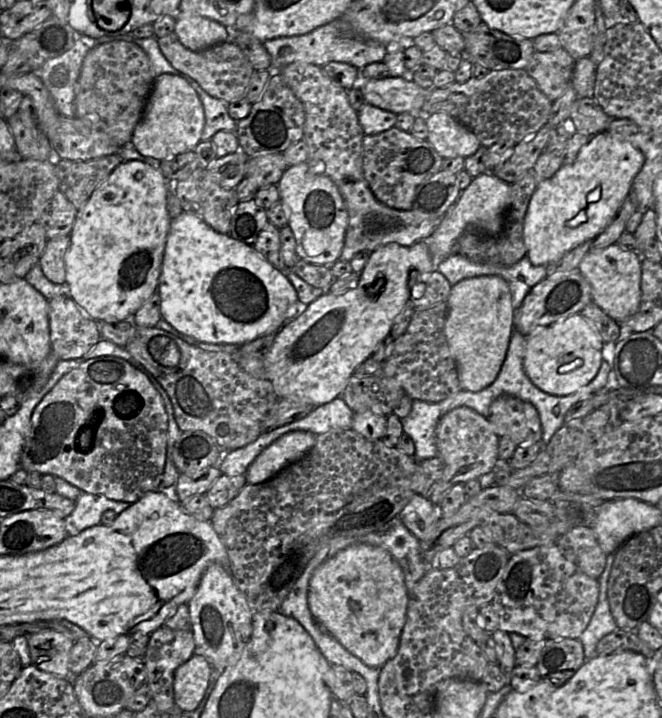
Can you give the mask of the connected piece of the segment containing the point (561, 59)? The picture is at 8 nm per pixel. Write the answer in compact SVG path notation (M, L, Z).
M563 48L553 52L535 51L525 70L553 103L571 84L575 62Z

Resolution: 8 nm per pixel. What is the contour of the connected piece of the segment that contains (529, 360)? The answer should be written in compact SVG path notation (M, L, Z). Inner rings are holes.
M580 313L549 326L535 329L526 336L524 371L543 392L565 396L586 386L597 375L608 349L590 322Z

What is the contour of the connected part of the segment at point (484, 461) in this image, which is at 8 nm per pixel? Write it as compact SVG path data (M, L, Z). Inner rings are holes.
M457 407L442 416L436 428L436 445L437 456L443 459L445 469L442 477L430 489L428 499L438 506L456 483L488 478L499 460L498 443L499 437L488 418L469 407Z

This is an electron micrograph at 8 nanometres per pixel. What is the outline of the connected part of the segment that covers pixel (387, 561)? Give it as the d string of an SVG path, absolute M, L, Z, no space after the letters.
M354 543L319 565L309 582L308 605L316 622L366 665L381 668L398 650L406 622L404 572L383 547Z

